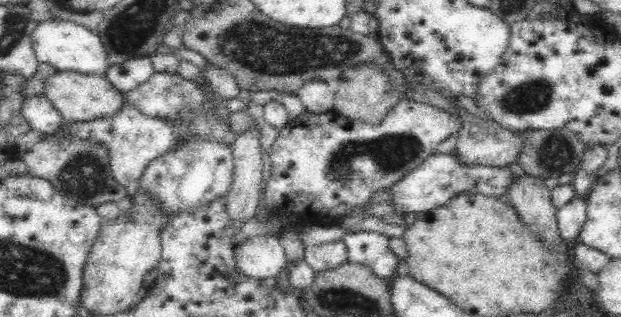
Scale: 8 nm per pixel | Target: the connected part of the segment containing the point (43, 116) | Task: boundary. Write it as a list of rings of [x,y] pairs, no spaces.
[[[44,94],[31,95],[25,99],[22,115],[31,129],[42,133],[55,133],[63,122],[62,116]]]

